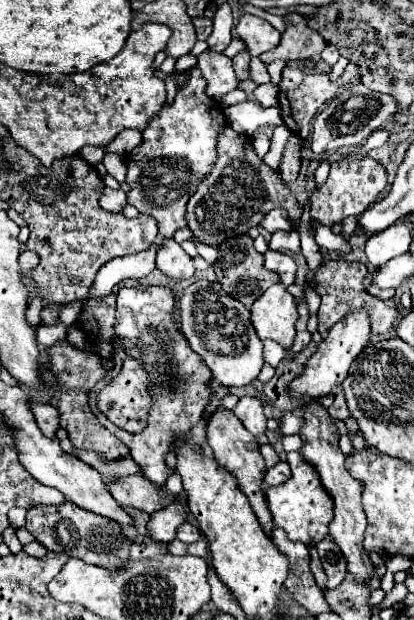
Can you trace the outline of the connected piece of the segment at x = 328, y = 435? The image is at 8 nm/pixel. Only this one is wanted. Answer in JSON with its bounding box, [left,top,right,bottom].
[299,403,373,581]

